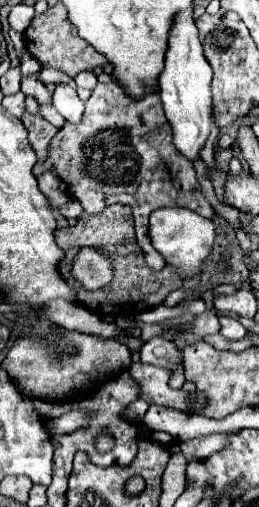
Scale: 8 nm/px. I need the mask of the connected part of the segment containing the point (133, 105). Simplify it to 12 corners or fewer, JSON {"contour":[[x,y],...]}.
{"contour":[[98,83],[44,165],[86,213],[130,205],[150,269],[150,213],[208,217],[160,95]]}

